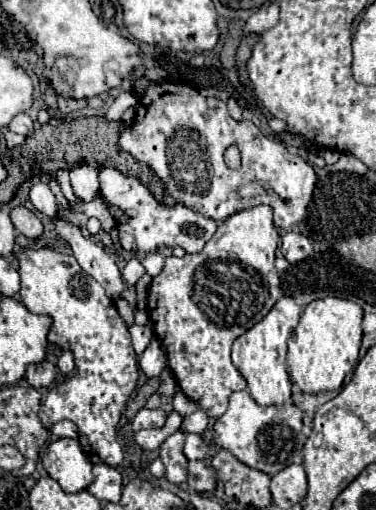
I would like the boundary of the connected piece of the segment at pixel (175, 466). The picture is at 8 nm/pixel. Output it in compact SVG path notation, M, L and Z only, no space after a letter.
M175 431L171 437L165 439L165 443L161 445L159 457L167 467L167 479L171 483L185 483L187 479L187 457L183 455L183 443L185 443L185 433L183 431Z

